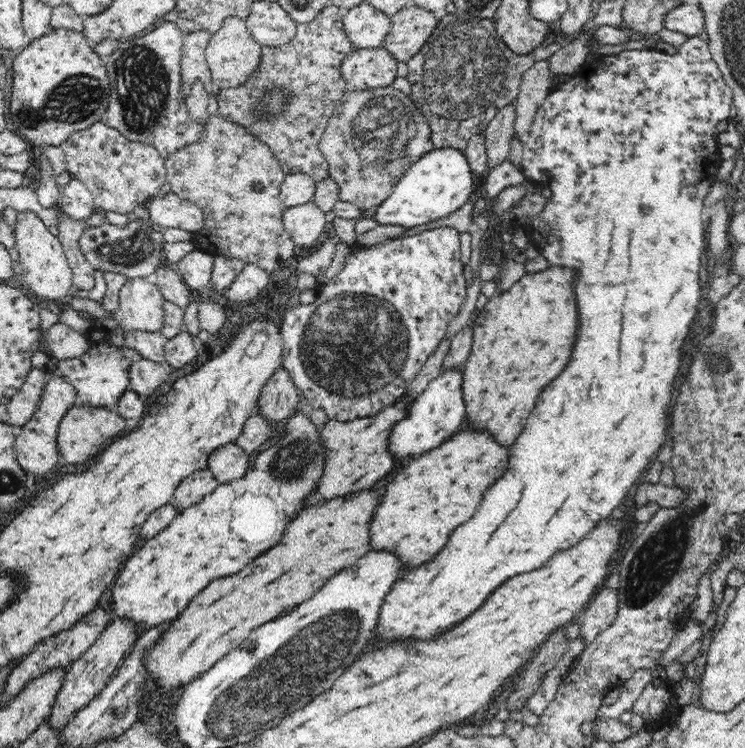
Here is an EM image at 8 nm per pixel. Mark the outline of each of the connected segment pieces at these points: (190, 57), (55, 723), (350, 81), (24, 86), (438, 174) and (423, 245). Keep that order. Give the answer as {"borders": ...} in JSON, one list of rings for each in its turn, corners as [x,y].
{"borders":[[[[197,30],[184,35],[181,60],[181,93],[184,98],[190,94],[194,81],[202,82],[208,97],[217,98],[211,83],[211,73],[206,62],[205,52],[210,44],[212,33]]],[[[116,619],[100,633],[98,640],[66,670],[62,686],[54,698],[54,704],[50,706],[50,714],[45,719],[50,729],[62,732],[73,716],[94,700],[94,697],[108,684],[114,670],[120,666],[124,652],[134,645],[137,638],[136,627],[126,619]]],[[[382,46],[356,49],[341,64],[341,73],[351,90],[390,86],[398,76],[398,61]]],[[[54,29],[16,53],[10,120],[22,138],[40,146],[60,146],[72,134],[100,122],[111,88],[105,62],[82,31]]],[[[452,147],[432,149],[418,159],[393,186],[392,194],[370,214],[378,225],[414,228],[446,218],[462,208],[474,192],[474,178],[466,156]]],[[[438,227],[425,230],[418,235],[406,236],[404,238],[386,239],[378,245],[360,247],[355,249],[355,255],[350,255],[344,264],[344,270],[330,282],[319,289],[314,302],[310,305],[298,305],[284,311],[284,318],[281,329],[283,340],[283,367],[290,373],[293,383],[303,394],[307,404],[315,409],[324,408],[329,419],[350,422],[359,418],[373,417],[384,407],[400,400],[405,392],[408,382],[412,382],[418,370],[436,347],[442,342],[448,330],[448,322],[458,314],[460,304],[464,302],[466,289],[470,283],[468,273],[460,263],[460,236],[461,232],[453,227]]]]}

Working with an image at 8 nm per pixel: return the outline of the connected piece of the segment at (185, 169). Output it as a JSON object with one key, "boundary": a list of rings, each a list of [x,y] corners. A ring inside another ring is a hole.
{"boundary":[[[220,114],[210,117],[206,124],[204,124],[203,128],[204,131],[200,140],[183,146],[180,150],[177,150],[165,160],[167,182],[171,186],[170,192],[179,196],[181,199],[186,199],[196,204],[205,216],[204,228],[192,233],[191,240],[193,241],[193,244],[195,244],[194,248],[201,249],[202,251],[211,253],[214,256],[222,254],[232,258],[239,258],[247,264],[253,263],[258,265],[258,267],[268,273],[272,273],[276,271],[276,269],[290,265],[292,262],[292,256],[294,255],[295,244],[283,227],[283,214],[287,209],[287,206],[279,197],[281,193],[281,184],[288,174],[282,171],[278,158],[276,158],[276,155],[272,153],[272,150],[270,150],[270,147],[268,147],[266,142],[262,142],[259,138],[256,138],[256,135],[249,132],[248,129],[244,129],[244,126],[240,125],[240,123],[232,122],[232,120],[223,118]]]}

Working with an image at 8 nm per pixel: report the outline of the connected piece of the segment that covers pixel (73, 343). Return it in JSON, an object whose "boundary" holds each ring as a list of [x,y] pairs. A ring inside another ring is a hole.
{"boundary":[[[58,321],[47,331],[48,353],[65,360],[76,358],[88,350],[85,334]]]}

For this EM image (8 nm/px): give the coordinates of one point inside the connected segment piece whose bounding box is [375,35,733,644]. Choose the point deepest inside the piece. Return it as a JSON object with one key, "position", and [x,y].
{"position":[626,149]}

